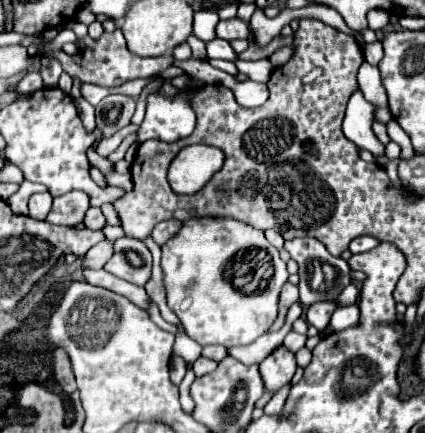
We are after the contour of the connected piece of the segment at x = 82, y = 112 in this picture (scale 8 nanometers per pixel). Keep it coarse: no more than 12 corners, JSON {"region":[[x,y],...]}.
{"region":[[83,97],[75,99],[85,129],[95,125],[95,107]]}

